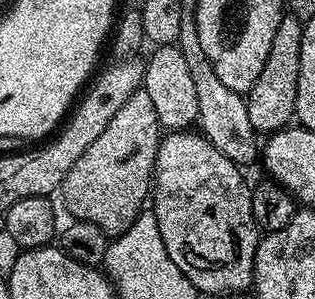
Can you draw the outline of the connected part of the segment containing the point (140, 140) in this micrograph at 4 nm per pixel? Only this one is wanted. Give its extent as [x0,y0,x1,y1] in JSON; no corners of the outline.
[60,88,164,236]

